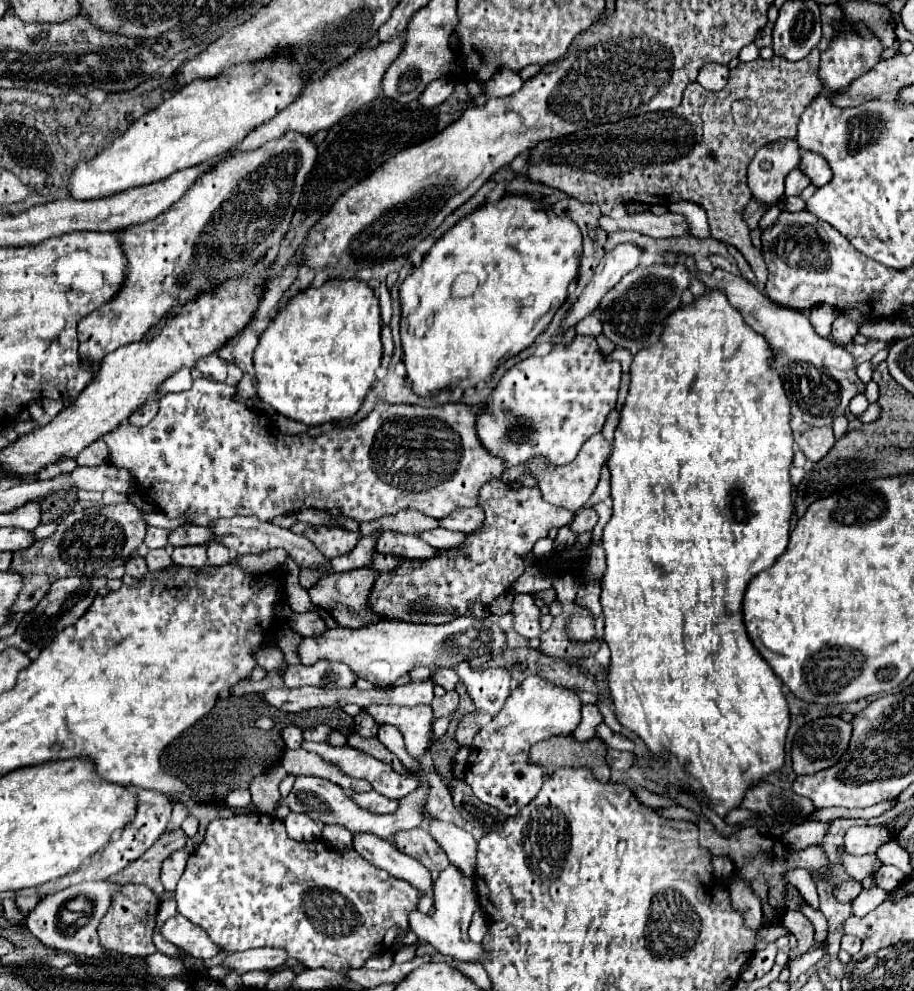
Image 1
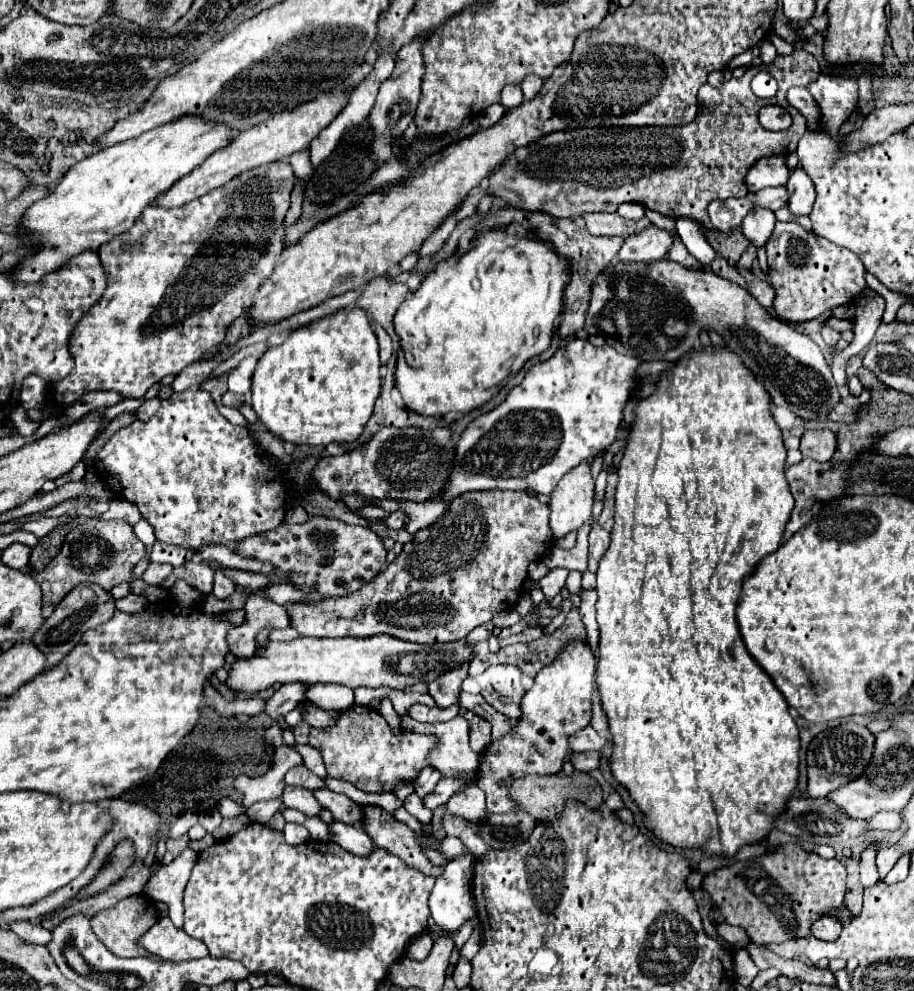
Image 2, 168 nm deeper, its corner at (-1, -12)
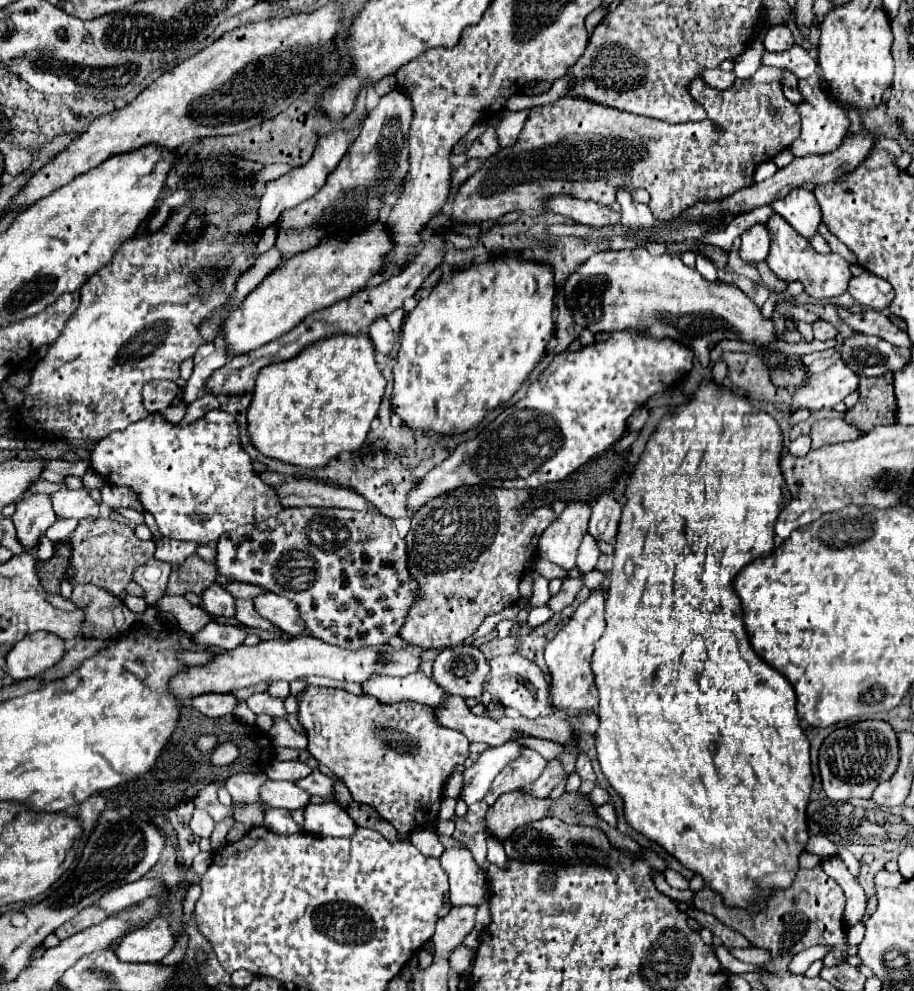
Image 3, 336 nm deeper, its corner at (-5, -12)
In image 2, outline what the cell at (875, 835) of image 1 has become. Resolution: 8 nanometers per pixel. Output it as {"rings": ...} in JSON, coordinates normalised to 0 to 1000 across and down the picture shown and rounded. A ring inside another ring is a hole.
{"rings":[[[947,855],[943,865],[941,865],[941,885],[943,885],[945,895],[952,895],[952,893],[963,889],[963,883],[961,883],[961,877],[956,871],[956,857],[954,855]]]}

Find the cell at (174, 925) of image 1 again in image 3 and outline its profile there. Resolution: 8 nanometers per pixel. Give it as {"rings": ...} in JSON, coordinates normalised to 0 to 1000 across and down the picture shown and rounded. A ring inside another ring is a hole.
{"rings":[[[171,925],[164,929],[164,933],[138,943],[127,958],[127,964],[133,970],[168,972],[177,970],[190,956],[193,956],[193,946],[186,939],[186,933],[182,931],[182,927]]]}

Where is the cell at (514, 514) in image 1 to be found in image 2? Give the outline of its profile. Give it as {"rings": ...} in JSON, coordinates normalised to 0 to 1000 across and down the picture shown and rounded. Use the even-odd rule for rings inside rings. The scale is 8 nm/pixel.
{"rings":[[[512,495],[505,497],[501,502],[497,502],[490,508],[490,514],[486,520],[481,520],[470,532],[460,534],[453,538],[453,546],[444,548],[438,556],[438,560],[425,570],[422,576],[418,576],[407,588],[398,590],[394,596],[381,600],[381,602],[370,602],[370,604],[352,604],[352,606],[328,606],[328,608],[317,608],[315,617],[317,617],[317,633],[322,633],[328,641],[335,643],[407,643],[414,639],[422,639],[442,647],[453,647],[453,649],[490,649],[490,647],[503,647],[508,645],[519,633],[536,627],[538,623],[543,623],[547,617],[556,617],[562,615],[562,610],[567,608],[569,600],[571,600],[571,590],[578,582],[578,570],[582,566],[593,564],[593,560],[604,552],[604,538],[600,532],[600,520],[602,520],[602,512],[591,508],[586,499],[575,497],[575,495]]]}

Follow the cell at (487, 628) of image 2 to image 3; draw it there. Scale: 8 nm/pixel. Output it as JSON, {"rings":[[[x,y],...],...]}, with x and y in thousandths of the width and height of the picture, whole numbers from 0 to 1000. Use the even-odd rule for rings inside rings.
{"rings":[[[503,651],[486,655],[475,667],[475,687],[492,701],[525,703],[536,673],[523,653]]]}

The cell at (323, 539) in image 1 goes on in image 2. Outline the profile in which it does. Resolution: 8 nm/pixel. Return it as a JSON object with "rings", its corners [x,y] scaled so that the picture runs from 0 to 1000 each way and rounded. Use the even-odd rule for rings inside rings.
{"rings":[[[344,520],[326,530],[309,526],[304,534],[278,538],[260,546],[256,558],[280,566],[295,566],[295,570],[309,574],[309,578],[322,576],[322,586],[317,586],[317,590],[330,598],[346,596],[354,602],[369,603],[389,598],[396,590],[403,590],[414,578],[418,578],[418,574],[422,574],[425,560],[418,542],[407,534],[381,530],[359,520]]]}

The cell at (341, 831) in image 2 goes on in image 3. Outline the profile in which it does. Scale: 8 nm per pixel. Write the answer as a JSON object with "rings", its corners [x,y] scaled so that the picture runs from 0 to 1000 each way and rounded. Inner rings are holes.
{"rings":[[[354,808],[335,814],[333,837],[348,845],[385,845],[392,835],[370,810]]]}

